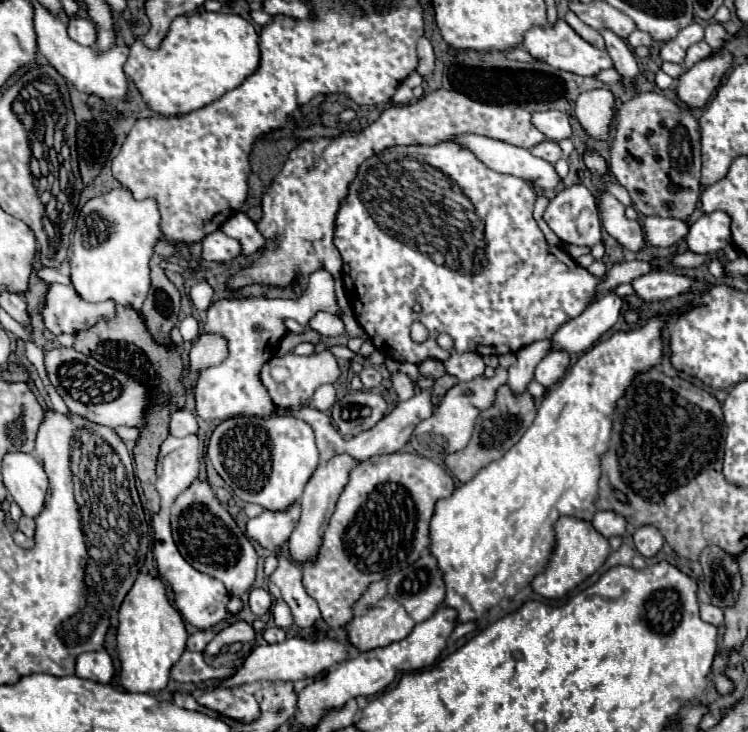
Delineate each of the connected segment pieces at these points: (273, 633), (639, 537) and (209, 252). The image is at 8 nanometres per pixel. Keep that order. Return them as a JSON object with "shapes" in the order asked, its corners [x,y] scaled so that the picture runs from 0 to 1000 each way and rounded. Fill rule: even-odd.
{"shapes":[[[[357,855],[352,861],[352,872],[360,877],[360,880],[370,880],[370,877],[378,877],[381,874],[381,863],[370,855]]],[[[857,719],[846,724],[846,738],[849,738],[849,749],[865,762],[876,760],[889,743],[889,735],[876,719]]],[[[295,314],[277,320],[269,328],[269,333],[271,333],[269,350],[277,358],[306,358],[322,347],[322,333],[311,325],[306,325],[303,320],[298,320]]]]}

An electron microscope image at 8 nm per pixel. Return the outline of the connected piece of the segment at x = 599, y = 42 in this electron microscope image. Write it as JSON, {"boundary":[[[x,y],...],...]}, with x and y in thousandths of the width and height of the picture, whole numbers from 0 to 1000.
{"boundary":[[[758,16],[755,19],[755,30],[782,55],[782,57],[787,57],[787,60],[793,60],[795,66],[801,66],[801,68],[806,68],[809,66],[809,57],[806,57],[806,52],[803,52],[803,46],[798,44],[798,41],[793,41],[790,36],[785,36],[785,33],[779,33],[766,16]]]}

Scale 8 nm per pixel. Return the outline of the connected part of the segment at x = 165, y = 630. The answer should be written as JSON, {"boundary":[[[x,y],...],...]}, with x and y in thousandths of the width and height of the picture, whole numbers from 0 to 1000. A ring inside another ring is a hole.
{"boundary":[[[186,784],[178,806],[167,814],[159,831],[156,855],[156,891],[162,902],[159,932],[167,945],[213,945],[223,937],[229,913],[247,891],[250,861],[242,839],[226,825],[221,798],[215,790]]]}

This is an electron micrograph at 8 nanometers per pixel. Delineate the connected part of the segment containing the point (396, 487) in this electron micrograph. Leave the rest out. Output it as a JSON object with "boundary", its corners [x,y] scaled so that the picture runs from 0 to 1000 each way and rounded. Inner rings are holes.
{"boundary":[[[547,617],[493,626],[493,631],[483,631],[469,642],[467,658],[451,683],[443,716],[432,730],[426,765],[421,770],[405,773],[405,801],[410,811],[424,822],[429,844],[440,858],[451,861],[467,852],[472,844],[469,831],[493,803],[493,798],[549,773],[574,749],[574,713],[582,699],[582,686],[603,678],[606,669],[606,653],[590,637],[571,628],[568,623]]]}

